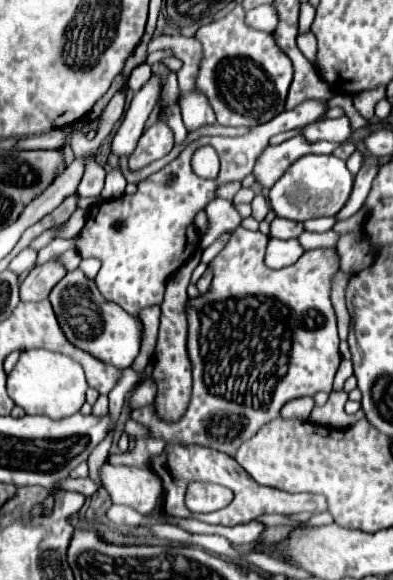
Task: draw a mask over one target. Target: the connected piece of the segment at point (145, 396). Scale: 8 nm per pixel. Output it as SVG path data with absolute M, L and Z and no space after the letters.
M148 377L148 379L144 379L142 385L138 385L136 391L132 393L130 405L132 405L134 409L136 409L136 407L142 407L142 405L150 405L150 403L154 403L156 393L158 393L158 389L156 389L156 381Z

